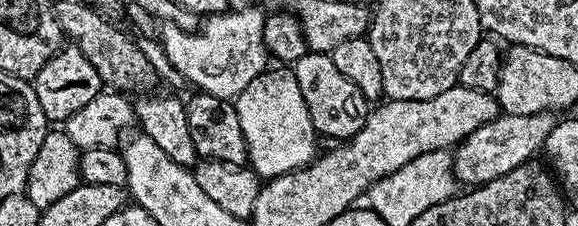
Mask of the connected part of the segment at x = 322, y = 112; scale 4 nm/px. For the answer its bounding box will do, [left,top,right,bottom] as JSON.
[294,51,370,141]

